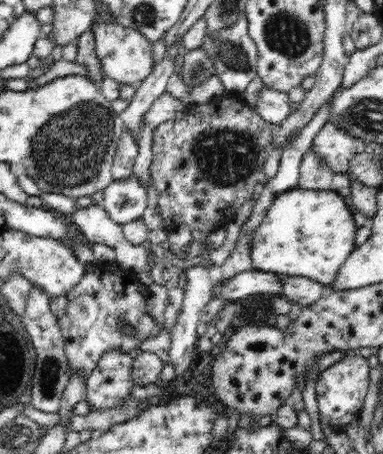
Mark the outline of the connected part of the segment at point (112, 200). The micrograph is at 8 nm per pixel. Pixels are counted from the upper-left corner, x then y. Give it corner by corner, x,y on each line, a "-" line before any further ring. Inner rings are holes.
136,173
123,179
113,179
103,190
99,204
114,222
126,224
141,219
148,206
148,195
142,179

